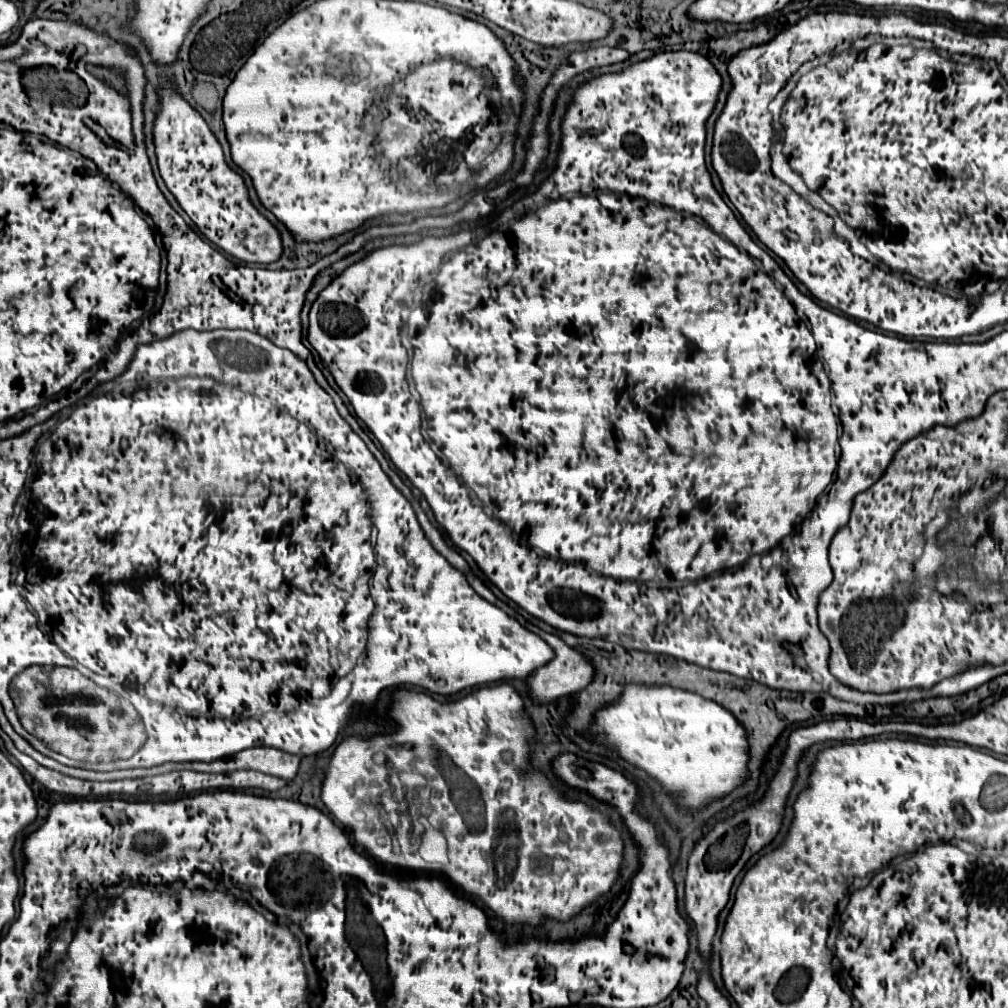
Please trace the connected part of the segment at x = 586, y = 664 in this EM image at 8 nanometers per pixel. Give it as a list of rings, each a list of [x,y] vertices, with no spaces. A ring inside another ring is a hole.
[[[536,629],[536,631],[538,631],[540,635],[544,633],[542,637],[544,637],[544,641],[556,651],[556,657],[528,677],[528,683],[530,683],[530,687],[532,687],[532,699],[534,699],[536,703],[550,703],[550,701],[554,701],[554,699],[558,699],[558,697],[562,697],[562,695],[572,695],[572,693],[582,691],[584,687],[588,687],[590,681],[594,679],[594,667],[592,667],[592,663],[590,663],[582,653],[578,653],[578,651],[574,651],[572,647],[568,647],[566,643],[562,643],[562,639],[558,639],[558,635],[546,633],[546,631],[542,631],[542,629]]]

